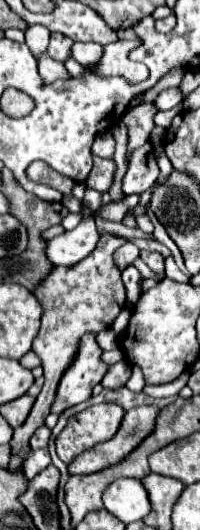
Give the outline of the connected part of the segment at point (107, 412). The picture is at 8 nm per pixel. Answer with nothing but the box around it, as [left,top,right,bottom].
[56,403,124,463]

